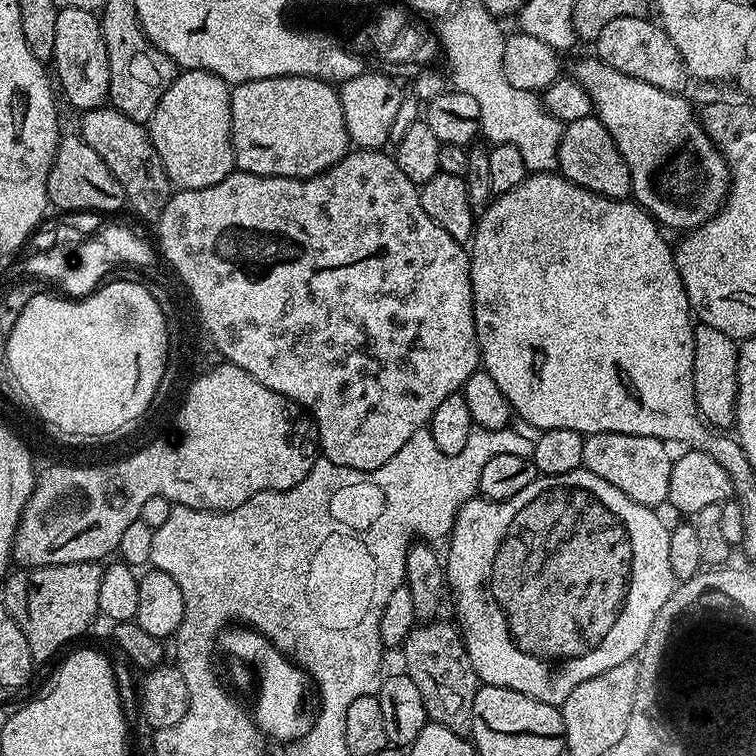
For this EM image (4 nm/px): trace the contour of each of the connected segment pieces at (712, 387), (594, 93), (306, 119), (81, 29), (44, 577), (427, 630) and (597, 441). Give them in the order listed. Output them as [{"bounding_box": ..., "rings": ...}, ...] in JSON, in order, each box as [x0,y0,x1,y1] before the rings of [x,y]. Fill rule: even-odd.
[{"bounding_box":[694,323,738,430],"rings":[[[697,323],[694,334],[694,394],[696,408],[701,417],[713,429],[728,430],[736,418],[736,395],[738,394],[738,344],[722,330]]]},{"bounding_box":[574,58,730,229],"rings":[[[599,58],[591,59],[577,62],[574,78],[584,87],[586,94],[590,94],[596,119],[606,126],[610,138],[614,138],[618,150],[624,155],[630,170],[631,199],[665,229],[701,228],[724,207],[730,187],[728,163],[706,134],[701,117],[692,113],[691,106],[683,100],[685,97],[681,93],[663,92],[658,90],[658,86],[650,86],[650,82],[642,82],[638,78],[630,78],[630,74],[614,70],[614,66]]]},{"bounding_box":[232,76,350,180],"rings":[[[279,76],[278,78],[262,78],[247,80],[244,84],[235,85],[232,93],[232,153],[236,159],[235,167],[241,172],[258,174],[259,176],[281,176],[282,178],[298,178],[305,180],[307,176],[316,176],[332,168],[350,151],[350,141],[346,130],[346,118],[342,118],[342,102],[340,93],[326,80],[315,80],[313,76]]]},{"bounding_box":[51,8,110,110],"rings":[[[73,8],[60,9],[51,63],[56,64],[54,80],[64,91],[66,104],[79,110],[105,107],[110,90],[110,58],[106,54],[106,38],[102,38],[97,13]]]},{"bounding_box":[2,560,104,661],"rings":[[[87,560],[16,571],[3,581],[2,602],[10,618],[18,622],[22,635],[26,637],[33,661],[48,660],[56,655],[59,657],[60,648],[67,649],[71,640],[78,639],[98,620],[98,589],[102,586],[104,568],[97,561]]]},{"bounding_box":[402,618,478,736],"rings":[[[437,618],[431,622],[417,623],[412,632],[406,638],[406,642],[402,645],[402,653],[404,652],[404,668],[403,671],[414,682],[414,686],[418,686],[418,690],[422,694],[422,702],[428,711],[428,719],[433,724],[441,724],[450,730],[454,730],[454,734],[459,736],[468,736],[472,731],[472,715],[474,714],[474,694],[478,687],[476,671],[470,662],[470,654],[466,654],[466,646],[464,640],[460,637],[459,627],[455,623],[447,624],[444,618]]]},{"bounding_box":[582,432,674,508],"rings":[[[599,432],[593,436],[585,435],[582,446],[582,467],[590,474],[598,474],[602,482],[618,486],[626,498],[656,508],[667,501],[670,494],[670,470],[674,459],[668,453],[669,445],[658,438],[646,438],[638,434],[614,434]]]}]

